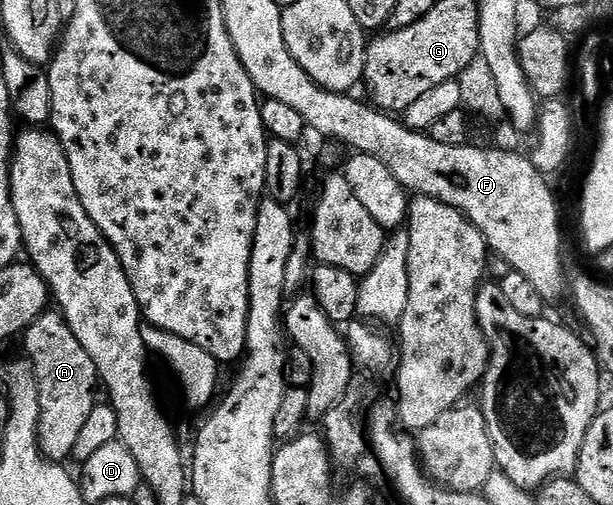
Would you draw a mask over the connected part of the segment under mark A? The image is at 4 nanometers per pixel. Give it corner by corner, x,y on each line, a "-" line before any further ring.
49,310
44,312
39,318
22,333
24,340
23,355
27,357
32,365
32,374
36,378
36,389
38,390
38,426
36,427
36,441
40,447
40,453
47,460
64,462
71,457
72,451
84,423
88,420
90,410
98,402
96,396
96,384
98,388
98,377
94,358
82,350
82,342
74,338
74,330
64,321
63,315
59,311

